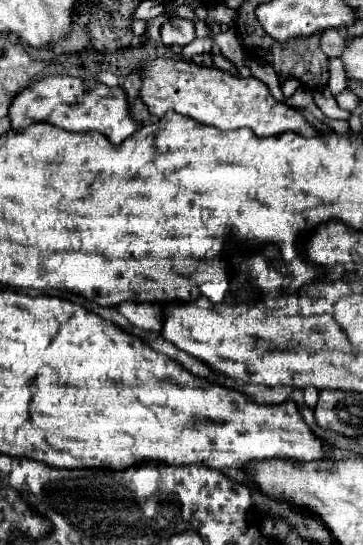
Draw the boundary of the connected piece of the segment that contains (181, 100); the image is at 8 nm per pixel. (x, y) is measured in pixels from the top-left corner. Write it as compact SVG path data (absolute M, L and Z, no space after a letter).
M157 58L149 62L143 70L141 100L147 104L151 114L165 116L165 112L175 110L201 124L219 130L237 130L247 126L255 136L267 138L283 132L297 132L301 136L317 136L319 130L307 122L293 106L273 98L269 88L255 76L241 76L219 70L215 66L197 66L191 60Z

